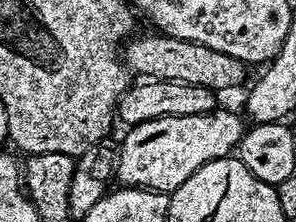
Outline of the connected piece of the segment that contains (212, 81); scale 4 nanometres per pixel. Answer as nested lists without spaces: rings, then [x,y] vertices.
[[[135,34],[124,47],[125,66],[133,74],[135,71],[136,74],[142,75],[138,77],[160,82],[186,83],[188,86],[202,86],[215,93],[230,91],[233,87],[240,86],[246,79],[247,64],[236,57],[228,57],[228,53],[220,53],[220,49],[208,49],[208,45],[200,45],[196,41],[184,41],[180,37],[171,35],[150,34],[154,35],[136,36]]]

